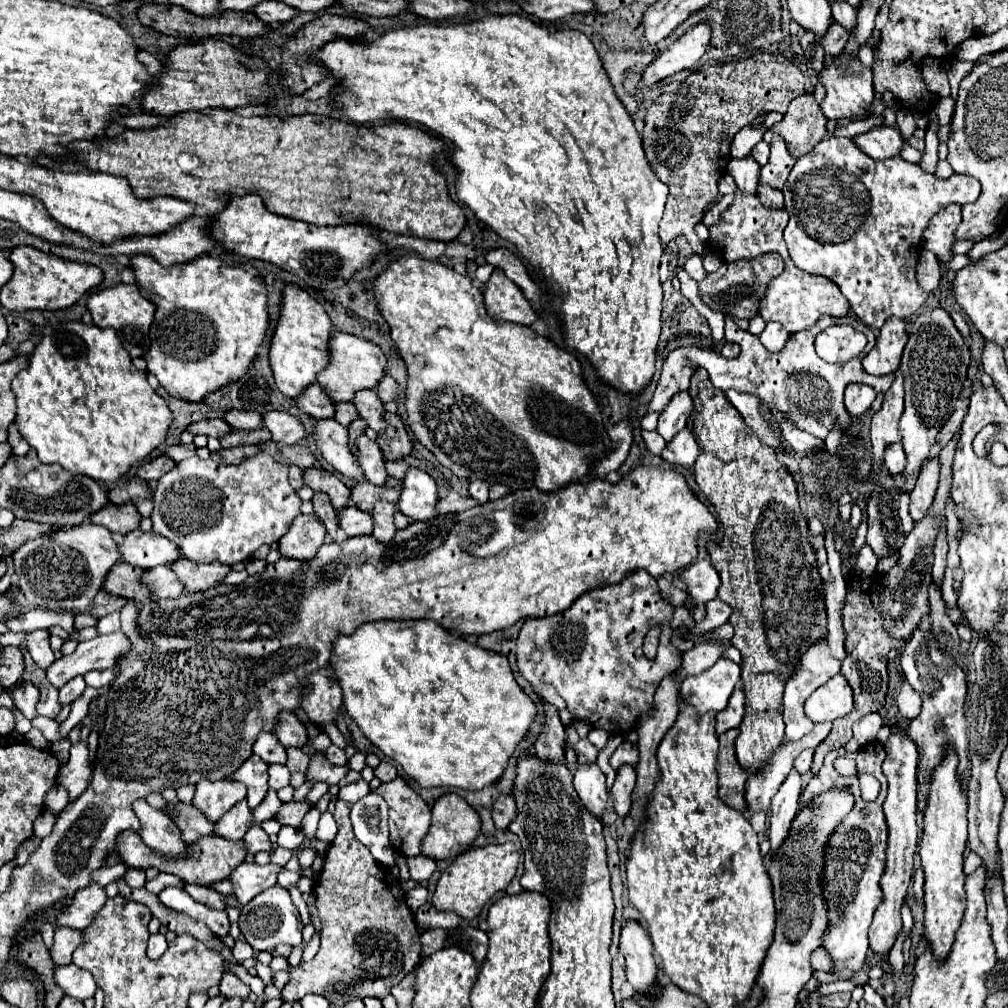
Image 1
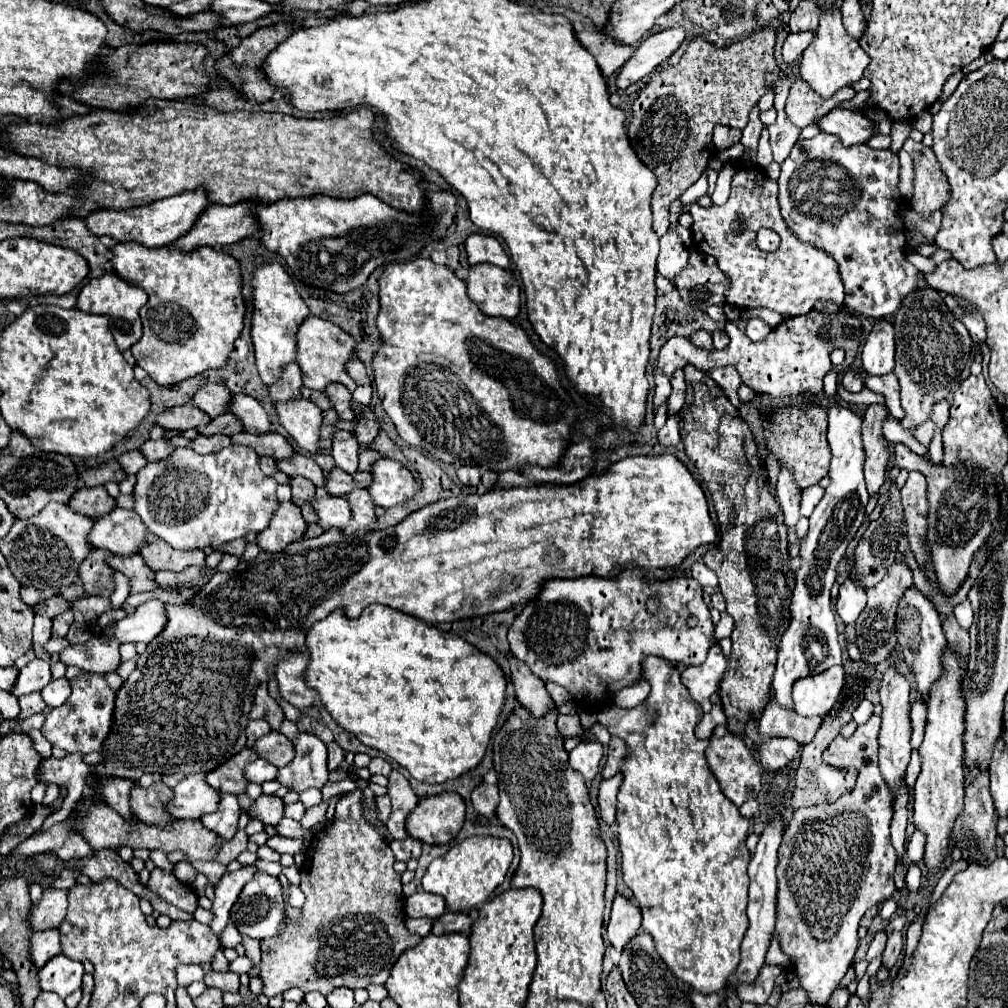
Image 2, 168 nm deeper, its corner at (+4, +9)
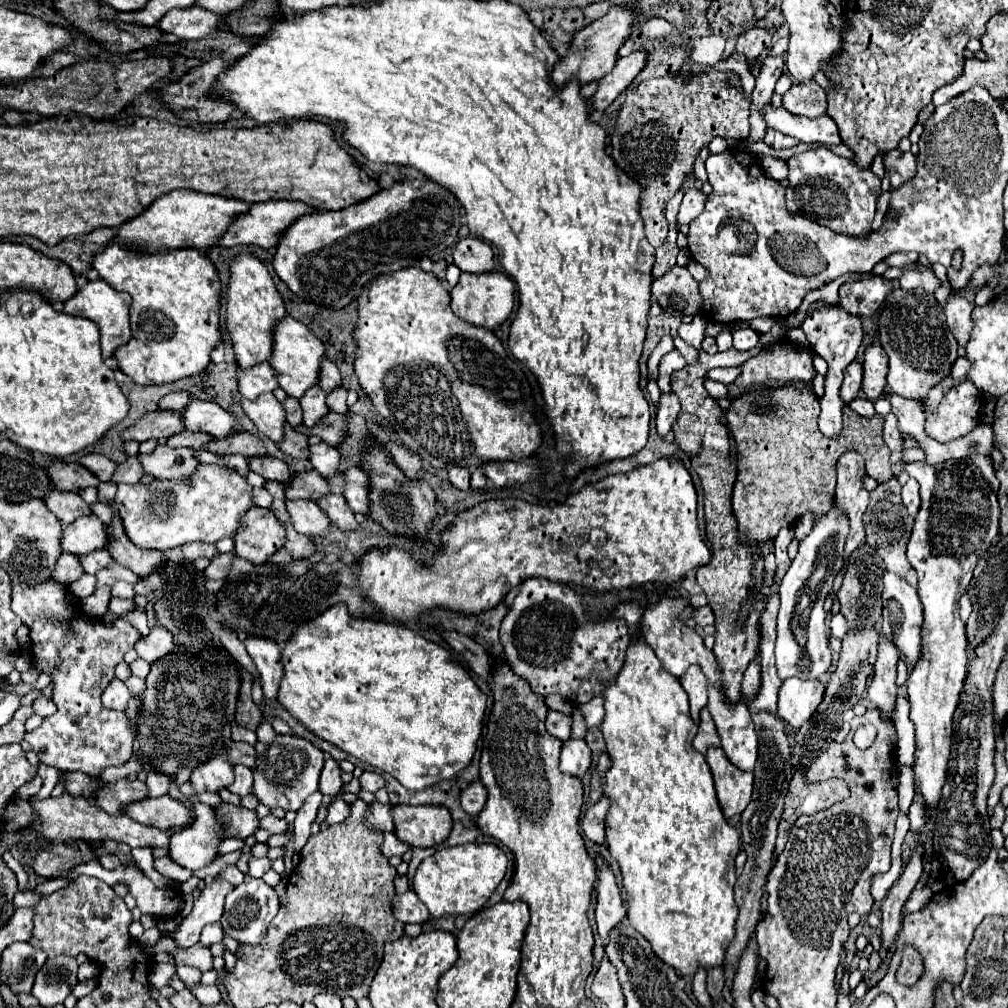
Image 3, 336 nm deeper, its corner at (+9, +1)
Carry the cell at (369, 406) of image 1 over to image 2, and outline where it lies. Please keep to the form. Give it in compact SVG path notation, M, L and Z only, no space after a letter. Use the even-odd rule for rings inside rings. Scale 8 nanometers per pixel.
M331 383L327 385L325 393L329 395L333 407L337 409L339 413L339 419L341 421L353 421L357 417L357 413L351 409L351 391L347 391L345 385L339 385L339 383Z

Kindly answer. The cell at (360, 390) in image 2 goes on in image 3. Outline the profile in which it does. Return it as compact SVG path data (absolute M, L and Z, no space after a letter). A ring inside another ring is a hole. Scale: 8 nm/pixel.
M340 386L327 395L326 402L330 411L337 413L346 413L348 411L346 404L347 393L347 389Z

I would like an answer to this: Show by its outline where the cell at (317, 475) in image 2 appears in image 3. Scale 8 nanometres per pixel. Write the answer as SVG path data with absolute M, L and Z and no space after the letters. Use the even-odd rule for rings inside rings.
M252 457L250 459L250 469L258 475L262 475L266 481L280 481L280 483L288 483L290 477L292 477L292 469L280 461L280 459L274 459L274 457Z

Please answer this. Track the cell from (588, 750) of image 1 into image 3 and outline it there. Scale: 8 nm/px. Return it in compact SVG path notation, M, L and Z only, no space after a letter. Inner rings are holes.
M548 711L548 717L546 717L546 729L550 731L550 735L558 737L560 741L566 741L570 739L570 715L564 715L564 713L558 713L558 711Z

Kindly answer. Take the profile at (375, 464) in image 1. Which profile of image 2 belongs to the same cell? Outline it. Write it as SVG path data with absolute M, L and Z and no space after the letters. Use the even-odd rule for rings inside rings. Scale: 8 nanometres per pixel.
M337 431L333 435L333 451L331 457L335 463L349 475L357 473L359 465L359 443L355 441L353 431Z

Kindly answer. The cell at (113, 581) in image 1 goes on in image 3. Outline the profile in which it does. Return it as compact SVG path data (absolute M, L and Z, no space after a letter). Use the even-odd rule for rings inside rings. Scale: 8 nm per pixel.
M62 553L62 555L58 557L58 567L54 567L54 577L52 577L52 579L58 581L58 583L70 585L70 583L74 583L82 573L84 573L84 571L82 571L82 565L78 563L78 557L68 555L68 553Z

